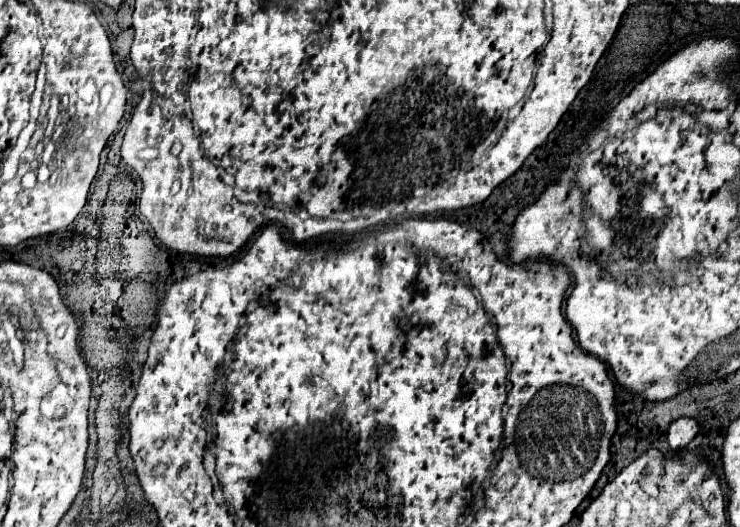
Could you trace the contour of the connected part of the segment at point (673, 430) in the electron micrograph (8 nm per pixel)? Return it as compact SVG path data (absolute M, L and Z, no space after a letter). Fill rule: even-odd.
M678 418L670 424L668 444L672 452L680 452L690 444L690 440L698 434L698 422L694 418Z

